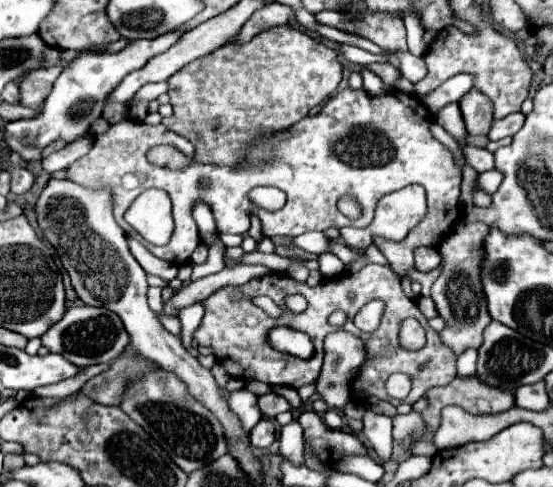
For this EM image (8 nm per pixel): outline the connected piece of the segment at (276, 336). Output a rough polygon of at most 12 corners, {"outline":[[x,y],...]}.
{"outline":[[289,327],[269,333],[275,349],[297,357],[313,355],[313,343],[305,333]]}

